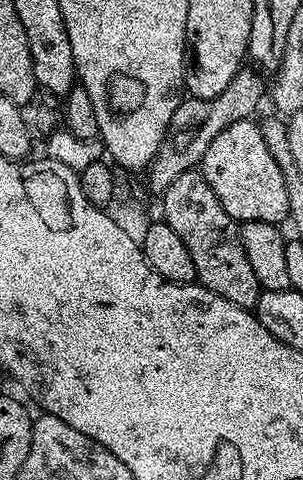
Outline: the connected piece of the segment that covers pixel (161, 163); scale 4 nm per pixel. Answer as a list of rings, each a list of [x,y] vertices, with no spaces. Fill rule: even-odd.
[[[241,68],[234,76],[234,80],[230,80],[230,84],[226,84],[226,88],[218,92],[218,96],[213,98],[188,96],[181,101],[170,120],[168,131],[154,160],[146,171],[148,186],[156,196],[163,195],[164,190],[170,188],[174,180],[178,180],[178,176],[182,176],[187,170],[197,169],[203,163],[206,148],[210,148],[214,136],[218,136],[222,128],[230,128],[230,124],[247,122],[253,117],[252,113],[259,108],[260,101],[263,98],[265,101],[266,98],[266,82],[264,86],[263,80],[259,77],[263,78],[255,69]]]

